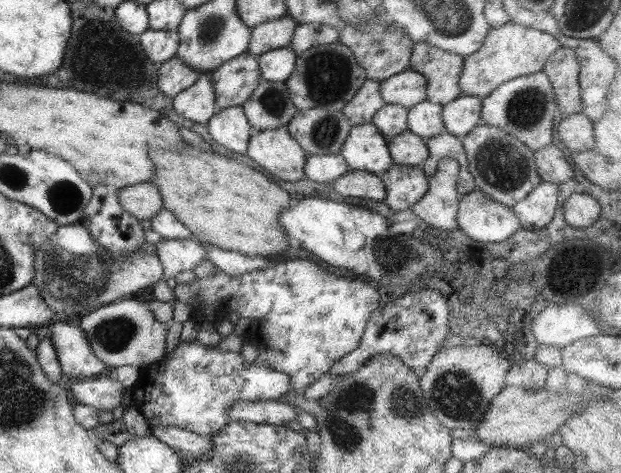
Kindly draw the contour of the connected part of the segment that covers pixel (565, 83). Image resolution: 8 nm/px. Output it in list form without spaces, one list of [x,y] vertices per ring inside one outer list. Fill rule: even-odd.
[[[558,46],[544,62],[541,69],[552,86],[557,110],[564,116],[581,111],[578,83],[579,63],[575,53],[567,47]]]

